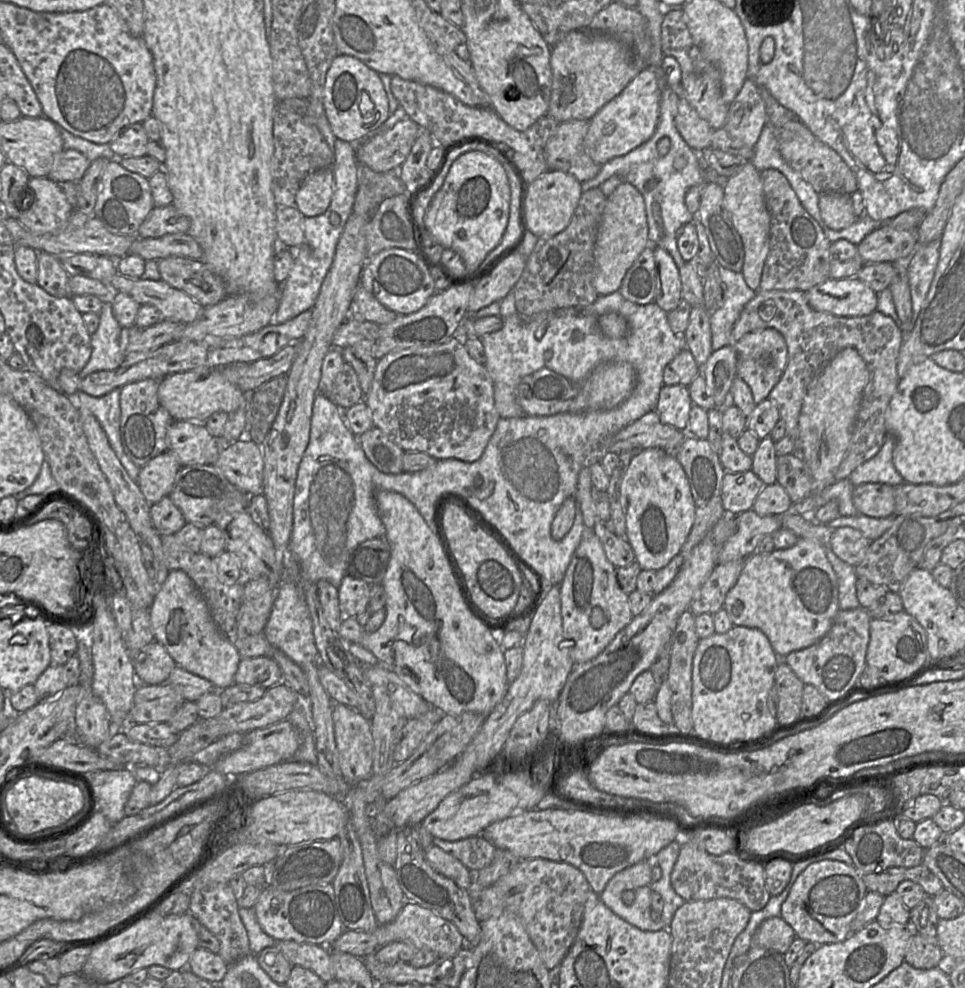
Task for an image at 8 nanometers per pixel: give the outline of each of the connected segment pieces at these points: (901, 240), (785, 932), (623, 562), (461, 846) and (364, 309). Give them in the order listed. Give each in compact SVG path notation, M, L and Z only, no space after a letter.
M881 225L857 245L865 264L906 262L917 247L917 230Z
M779 917L765 920L754 934L754 945L785 954L796 938L791 926Z
M601 521L594 524L593 531L601 541L607 559L616 568L628 566L636 561L633 549L626 538L616 536Z
M481 835L448 841L433 837L434 845L456 857L471 871L478 871L491 863L496 847Z
M360 283L357 285L352 299L352 313L362 319L383 325L393 321L398 314L383 306Z

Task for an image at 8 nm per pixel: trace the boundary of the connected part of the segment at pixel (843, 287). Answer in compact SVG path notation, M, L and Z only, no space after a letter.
M855 277L829 278L806 295L812 308L838 317L866 316L877 310L878 293Z

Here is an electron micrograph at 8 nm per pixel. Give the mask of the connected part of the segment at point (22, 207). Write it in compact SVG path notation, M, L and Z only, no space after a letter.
M48 177L29 178L28 184L24 188L24 191L27 190L33 194L30 200L24 203L16 202L15 204L16 211L20 213L17 219L19 223L35 235L56 233L63 229L74 208L67 201L66 195L60 185Z

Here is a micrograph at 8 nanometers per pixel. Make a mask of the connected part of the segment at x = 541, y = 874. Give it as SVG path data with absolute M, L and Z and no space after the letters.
M534 858L520 860L512 871L485 889L477 900L473 900L472 905L479 923L491 917L500 916L504 912L512 912L518 915L529 938L537 948L543 963L550 970L560 965L576 938L582 923L584 906L590 889L584 874L573 865Z

